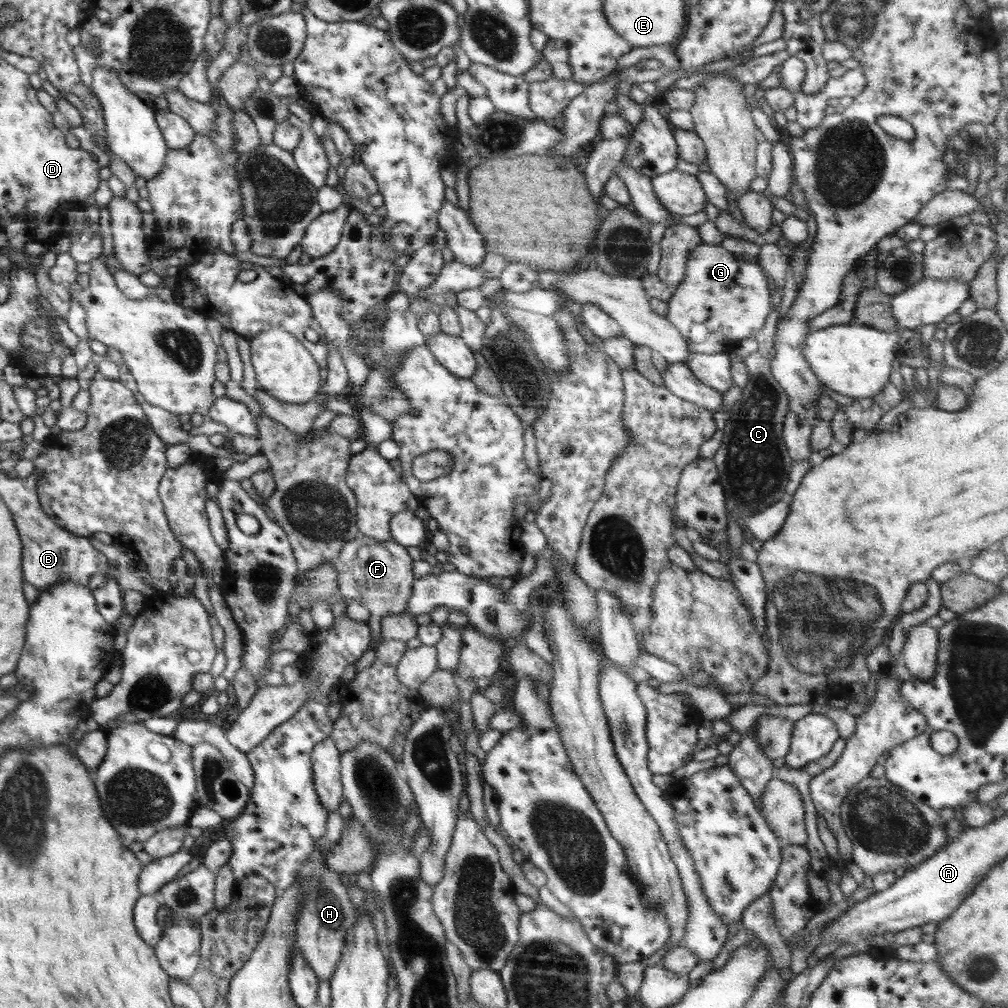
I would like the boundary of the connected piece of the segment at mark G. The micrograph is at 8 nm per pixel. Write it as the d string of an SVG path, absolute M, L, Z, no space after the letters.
M706 242L699 244L689 253L684 279L673 290L668 304L666 318L678 328L682 337L689 343L691 354L717 354L728 352L742 340L754 338L761 330L766 316L770 314L772 285L762 268L752 262L742 262L728 250L711 246Z

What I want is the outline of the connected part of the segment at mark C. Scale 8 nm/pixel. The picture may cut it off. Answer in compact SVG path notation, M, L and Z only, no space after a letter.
M757 351L742 360L748 369L748 382L742 389L742 398L729 410L722 446L712 457L720 473L728 518L733 516L740 524L786 498L788 474L794 464L783 439L788 397L770 371L769 357Z

